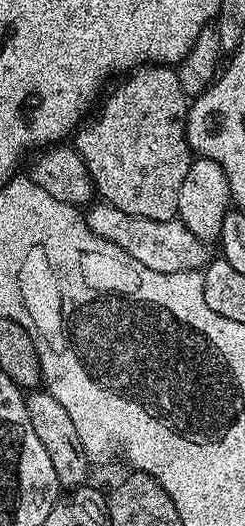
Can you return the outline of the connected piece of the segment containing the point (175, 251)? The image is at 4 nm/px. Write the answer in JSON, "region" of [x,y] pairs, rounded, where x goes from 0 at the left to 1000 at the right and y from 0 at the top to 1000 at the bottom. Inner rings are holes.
{"region":[[[412,380],[359,394],[343,409],[347,424],[420,456],[502,471],[527,487],[551,487],[567,502],[600,510],[633,510],[633,517],[747,517],[751,513],[820,513],[861,496],[857,470],[784,445],[735,418],[702,422],[637,422],[584,411],[510,407],[486,395],[449,392]],[[400,390],[400,392],[396,392]]]}

